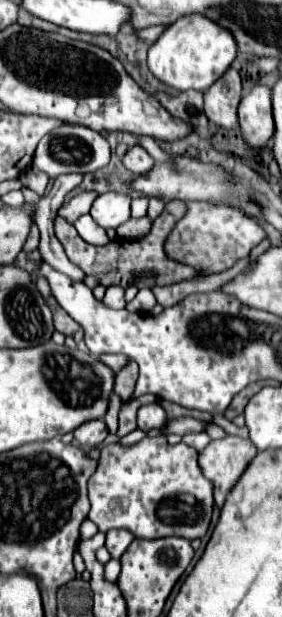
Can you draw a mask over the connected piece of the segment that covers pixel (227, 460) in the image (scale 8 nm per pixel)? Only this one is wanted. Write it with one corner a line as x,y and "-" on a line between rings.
225,437
221,441
211,441
199,453
199,465
203,475
215,485
215,503
221,509
227,493
237,485
239,477
245,473
247,465
255,457
257,449
249,439

